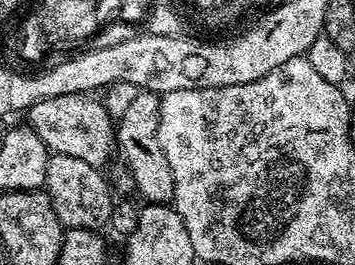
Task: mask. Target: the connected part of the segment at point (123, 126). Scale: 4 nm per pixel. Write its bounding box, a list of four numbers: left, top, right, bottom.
[116,89,174,204]

